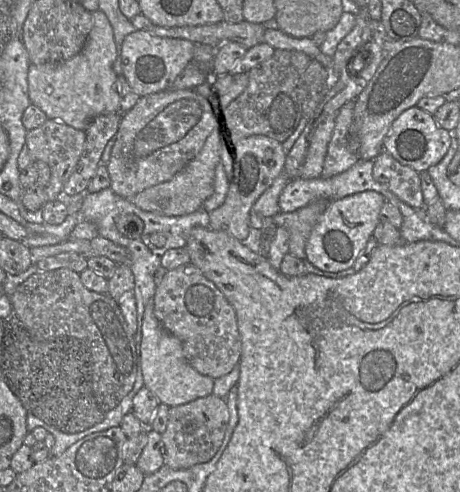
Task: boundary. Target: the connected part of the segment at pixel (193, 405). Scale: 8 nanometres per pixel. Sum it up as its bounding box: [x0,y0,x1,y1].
[161,394,228,470]

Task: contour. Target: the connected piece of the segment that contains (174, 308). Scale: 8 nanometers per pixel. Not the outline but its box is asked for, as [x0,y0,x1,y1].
[153,262,241,379]

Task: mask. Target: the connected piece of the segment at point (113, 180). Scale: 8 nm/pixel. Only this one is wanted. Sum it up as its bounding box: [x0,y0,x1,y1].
[106,89,209,199]

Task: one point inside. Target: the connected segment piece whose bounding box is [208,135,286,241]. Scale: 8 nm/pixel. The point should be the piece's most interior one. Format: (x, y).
(257, 162)

